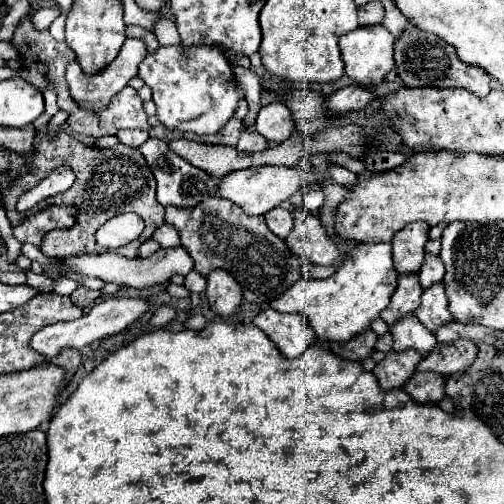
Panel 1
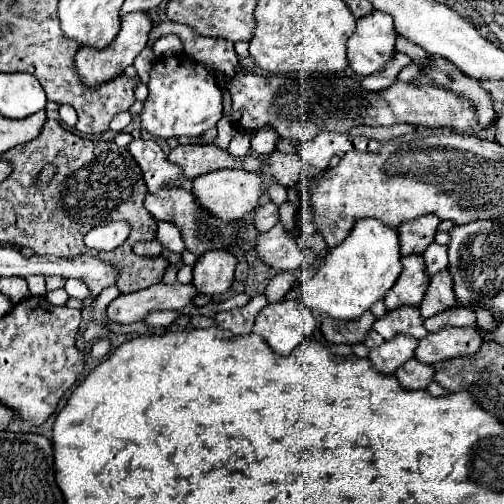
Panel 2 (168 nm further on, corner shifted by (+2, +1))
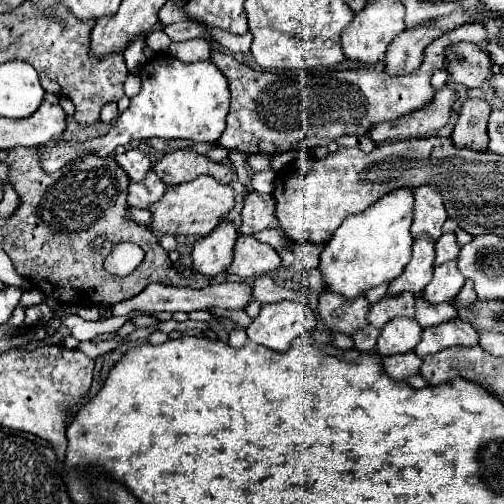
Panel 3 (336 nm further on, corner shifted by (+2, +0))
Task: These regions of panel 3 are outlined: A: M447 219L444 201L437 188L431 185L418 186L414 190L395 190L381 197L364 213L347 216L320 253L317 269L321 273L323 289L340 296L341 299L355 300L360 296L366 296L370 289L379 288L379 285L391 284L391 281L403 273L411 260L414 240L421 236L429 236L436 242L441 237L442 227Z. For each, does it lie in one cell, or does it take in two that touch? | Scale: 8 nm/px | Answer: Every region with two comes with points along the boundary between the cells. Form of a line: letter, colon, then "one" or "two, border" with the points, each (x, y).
A: two, border (414, 190), (411, 222), (409, 225), (409, 232), (413, 240)

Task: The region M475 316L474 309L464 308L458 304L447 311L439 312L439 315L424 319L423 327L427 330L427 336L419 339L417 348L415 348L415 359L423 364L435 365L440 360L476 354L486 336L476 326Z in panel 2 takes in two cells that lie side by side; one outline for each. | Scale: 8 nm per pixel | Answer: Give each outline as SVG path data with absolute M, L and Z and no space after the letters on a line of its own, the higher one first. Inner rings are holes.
M458 304L439 315L424 319L423 327L427 333L437 332L444 327L476 327L476 313L474 309L464 308Z
M477 326L440 328L419 339L414 357L423 364L435 365L440 360L474 355L485 338Z

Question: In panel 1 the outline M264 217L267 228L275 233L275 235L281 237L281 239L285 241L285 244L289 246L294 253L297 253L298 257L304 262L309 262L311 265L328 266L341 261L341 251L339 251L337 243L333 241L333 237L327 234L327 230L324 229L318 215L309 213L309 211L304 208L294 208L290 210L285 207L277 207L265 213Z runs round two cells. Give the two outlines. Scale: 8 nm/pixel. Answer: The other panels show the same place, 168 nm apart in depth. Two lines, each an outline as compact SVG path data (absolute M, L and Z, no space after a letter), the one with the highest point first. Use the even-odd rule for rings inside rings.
M277 207L276 209L271 209L271 211L265 213L264 217L266 219L267 228L283 240L285 240L289 235L289 232L293 230L294 215L290 209Z
M294 208L294 227L284 240L298 257L311 265L328 266L341 261L341 251L333 237L327 234L318 215Z

